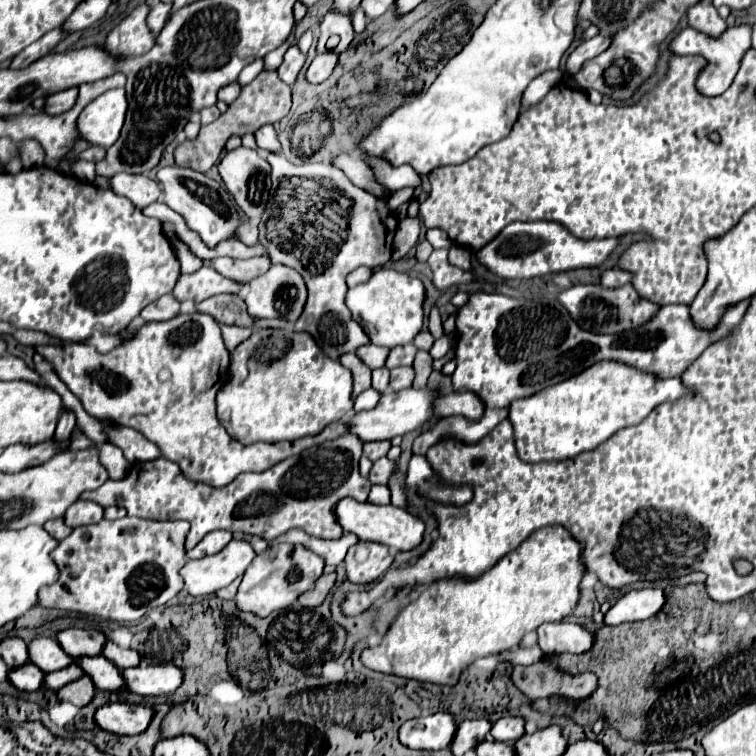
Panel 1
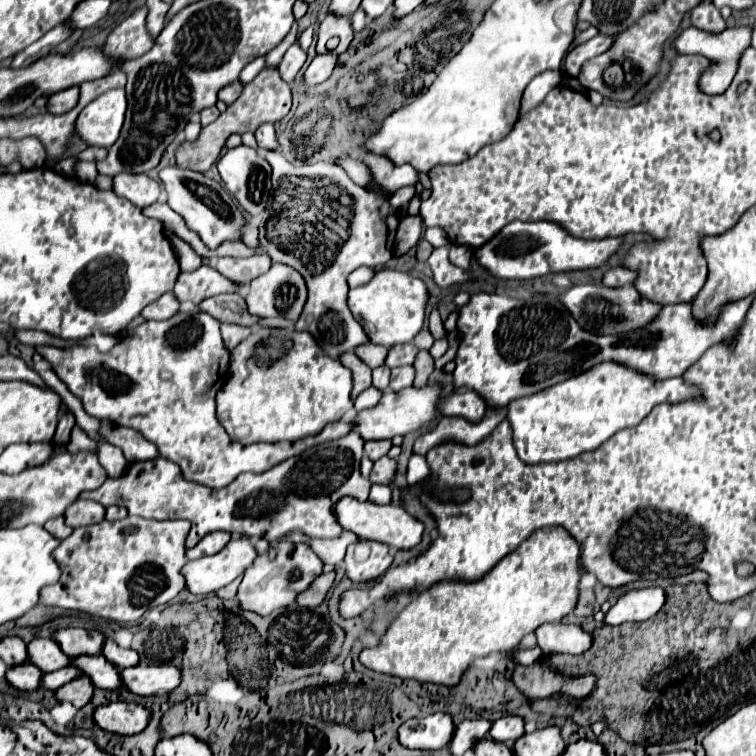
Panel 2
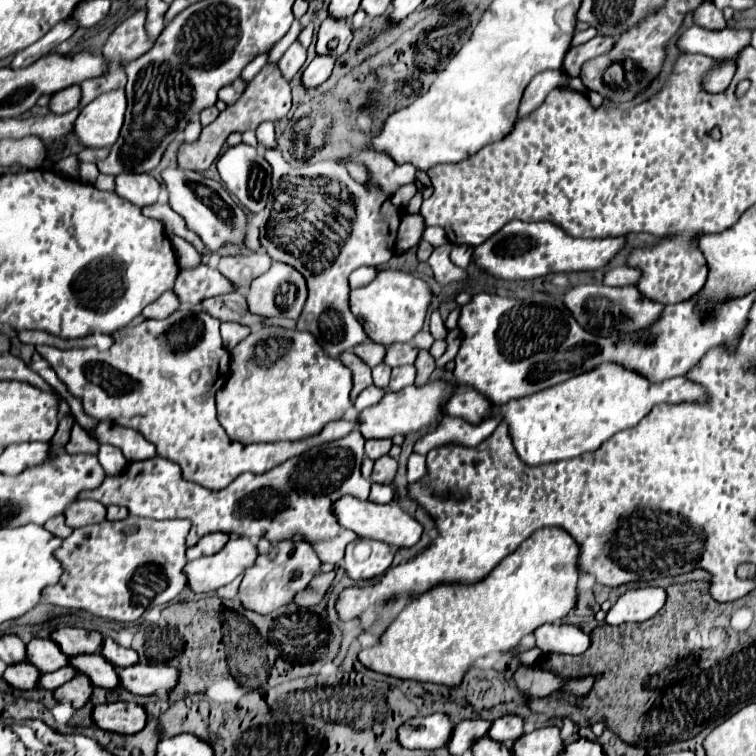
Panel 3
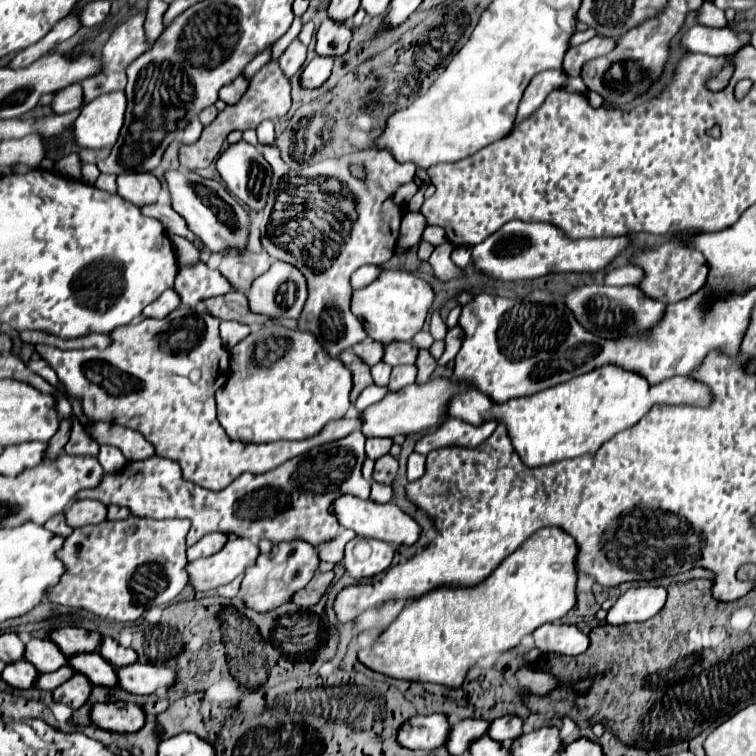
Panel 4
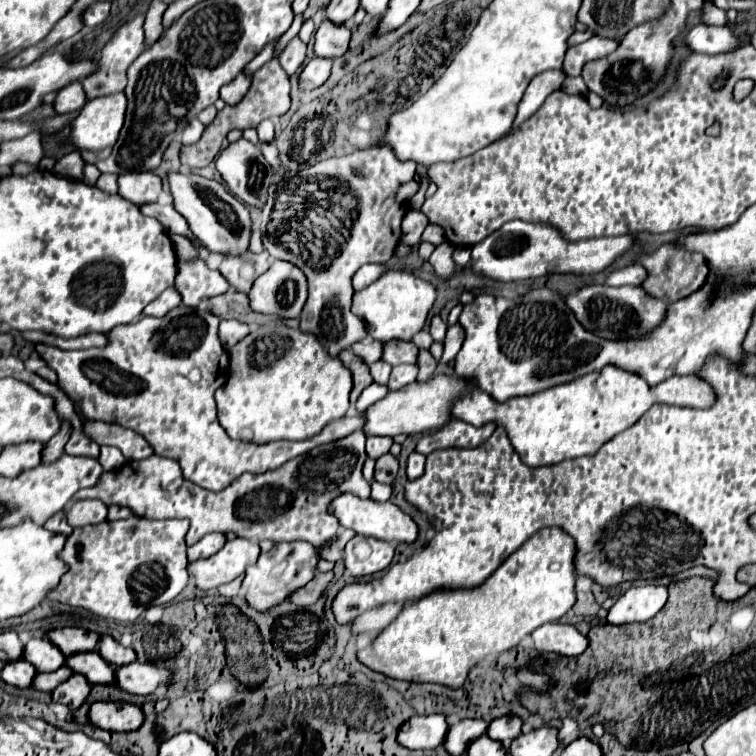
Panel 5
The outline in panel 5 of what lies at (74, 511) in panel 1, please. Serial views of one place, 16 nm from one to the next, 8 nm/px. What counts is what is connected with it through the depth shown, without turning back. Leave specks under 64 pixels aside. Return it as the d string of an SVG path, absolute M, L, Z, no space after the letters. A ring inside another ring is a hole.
M78 500L68 508L66 520L72 528L100 524L106 520L106 512L108 512L108 508L100 500Z

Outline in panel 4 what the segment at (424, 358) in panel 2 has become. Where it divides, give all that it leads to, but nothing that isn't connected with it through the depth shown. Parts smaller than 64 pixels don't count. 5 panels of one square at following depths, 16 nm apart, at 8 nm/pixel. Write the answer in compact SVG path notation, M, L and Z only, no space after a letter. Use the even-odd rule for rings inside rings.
M420 350L418 360L416 360L416 368L418 368L418 378L416 384L424 384L430 380L430 374L436 370L436 360L432 358L432 354L428 350Z

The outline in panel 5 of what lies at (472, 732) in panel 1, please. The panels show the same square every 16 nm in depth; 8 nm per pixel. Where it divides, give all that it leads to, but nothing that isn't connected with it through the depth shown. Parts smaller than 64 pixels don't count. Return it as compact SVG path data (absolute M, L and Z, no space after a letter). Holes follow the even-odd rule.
M462 720L450 728L446 742L444 742L444 748L446 746L462 746L468 750L468 746L476 738L486 734L486 728L488 728L488 722L484 722L484 720Z

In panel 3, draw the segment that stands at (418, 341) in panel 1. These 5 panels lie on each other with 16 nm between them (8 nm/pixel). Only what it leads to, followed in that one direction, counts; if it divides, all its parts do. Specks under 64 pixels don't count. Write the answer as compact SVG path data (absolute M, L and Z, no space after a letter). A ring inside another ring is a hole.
M428 330L418 332L418 334L414 336L414 340L412 340L412 344L414 344L416 348L424 348L424 350L428 350L428 348L432 346L432 342L434 342L434 338L432 338L432 334L430 334Z

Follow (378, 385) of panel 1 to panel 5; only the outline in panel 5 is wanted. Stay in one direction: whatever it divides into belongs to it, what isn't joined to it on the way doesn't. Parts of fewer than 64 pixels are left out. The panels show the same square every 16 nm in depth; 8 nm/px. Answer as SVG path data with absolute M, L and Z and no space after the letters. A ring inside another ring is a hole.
M380 360L380 362L376 362L376 364L372 364L372 366L370 366L370 372L372 372L374 382L376 382L376 384L384 384L384 386L388 384L390 370L392 370L392 366L390 366L390 364L386 364L384 360Z

